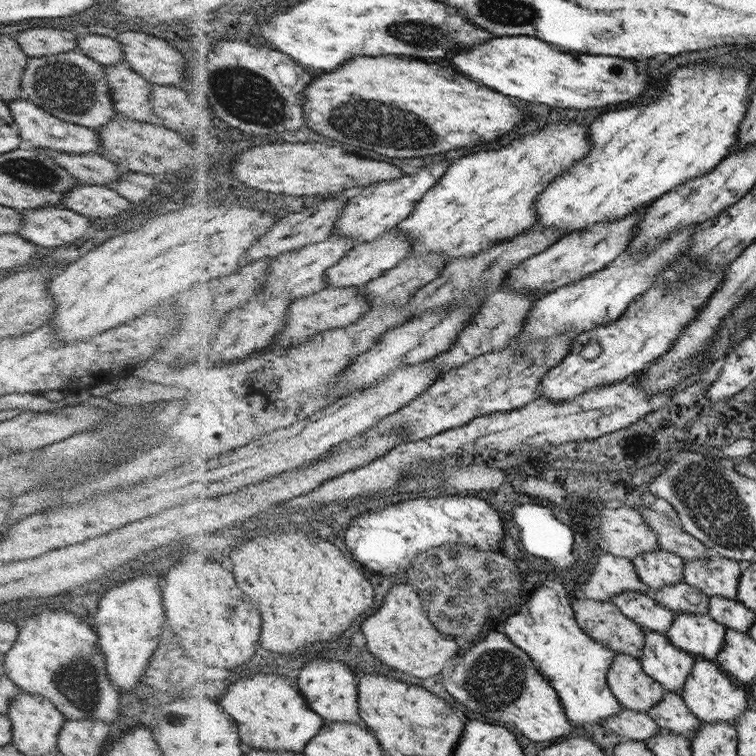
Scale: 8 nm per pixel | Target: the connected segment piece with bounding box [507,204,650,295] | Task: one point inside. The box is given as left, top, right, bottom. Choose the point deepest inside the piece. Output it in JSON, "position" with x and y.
{"position":[573,257]}

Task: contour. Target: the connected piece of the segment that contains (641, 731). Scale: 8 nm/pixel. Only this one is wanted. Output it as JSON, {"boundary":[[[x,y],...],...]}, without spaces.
{"boundary":[[[621,705],[621,712],[604,720],[606,729],[622,736],[625,740],[639,740],[646,742],[657,736],[662,727],[648,713],[628,710]]]}

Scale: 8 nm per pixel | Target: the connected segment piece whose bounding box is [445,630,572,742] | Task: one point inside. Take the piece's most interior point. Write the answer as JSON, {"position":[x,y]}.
{"position":[497,679]}

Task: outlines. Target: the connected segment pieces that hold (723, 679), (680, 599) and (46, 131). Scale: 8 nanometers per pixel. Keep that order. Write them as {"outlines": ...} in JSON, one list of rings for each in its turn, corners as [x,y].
{"outlines":[[[[696,656],[691,676],[680,695],[691,713],[701,722],[728,722],[734,726],[735,720],[747,712],[746,692],[742,685],[730,678],[720,667],[716,667],[714,660],[710,661],[702,656]]],[[[684,581],[672,586],[665,586],[653,592],[653,598],[658,604],[677,612],[693,612],[694,614],[707,614],[709,601],[695,586]]],[[[20,97],[14,98],[7,105],[15,120],[16,130],[24,141],[25,146],[31,148],[46,148],[48,150],[57,150],[58,152],[69,152],[70,154],[96,153],[99,150],[101,138],[91,128],[60,120],[56,116],[52,116],[52,114],[39,108],[31,100]]]]}

